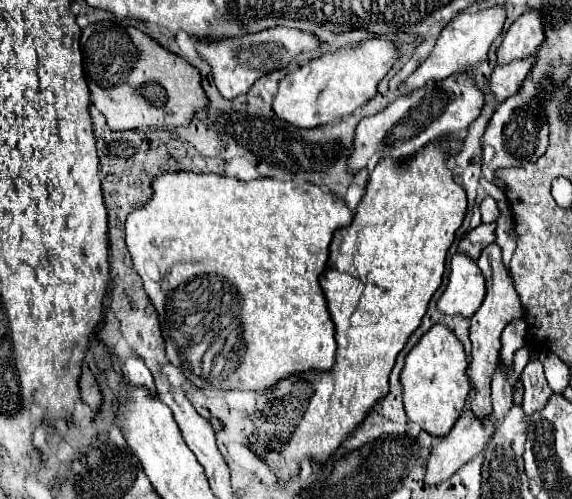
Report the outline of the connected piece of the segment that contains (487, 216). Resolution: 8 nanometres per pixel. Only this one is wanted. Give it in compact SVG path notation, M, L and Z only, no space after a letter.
M485 196L485 198L483 198L479 210L481 210L481 220L483 220L483 222L495 222L497 216L499 216L497 202L495 202L491 196Z

